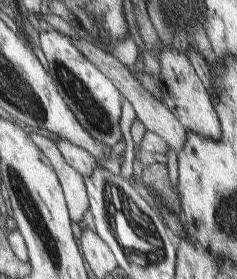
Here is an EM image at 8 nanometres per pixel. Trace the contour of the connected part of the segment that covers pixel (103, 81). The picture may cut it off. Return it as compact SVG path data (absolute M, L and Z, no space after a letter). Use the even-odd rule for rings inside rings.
M55 29L41 31L38 34L39 48L47 62L47 70L49 71L53 85L57 89L59 96L63 98L63 102L67 104L67 108L71 110L71 114L75 116L75 120L79 122L79 126L91 134L91 138L101 142L107 147L111 147L121 140L119 134L119 104L121 104L121 96L117 92L117 87L106 77L101 71L88 60L83 58L83 54L79 54L75 50L75 46L69 42L67 36Z

